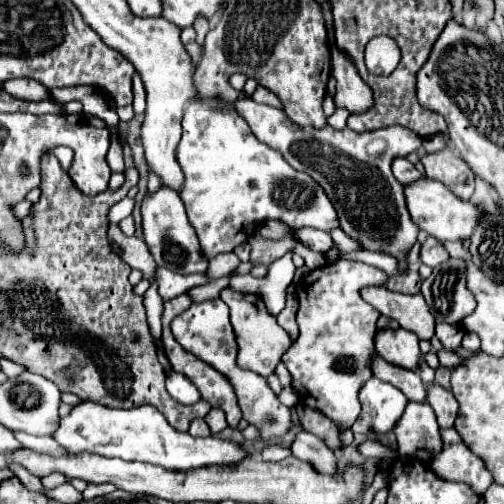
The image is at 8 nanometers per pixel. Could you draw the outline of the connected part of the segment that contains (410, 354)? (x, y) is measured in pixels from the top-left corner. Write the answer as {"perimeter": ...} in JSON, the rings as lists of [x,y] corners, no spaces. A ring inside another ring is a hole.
{"perimeter":[[[382,328],[382,330],[376,330],[374,334],[374,346],[376,346],[376,352],[392,364],[404,366],[408,370],[418,368],[420,348],[418,348],[416,334],[404,328],[396,328],[396,330]]]}

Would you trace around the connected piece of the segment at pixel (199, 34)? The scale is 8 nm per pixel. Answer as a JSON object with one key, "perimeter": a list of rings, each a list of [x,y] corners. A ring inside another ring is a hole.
{"perimeter":[[[199,17],[194,23],[194,29],[196,31],[196,42],[198,42],[203,49],[206,34],[210,30],[209,23],[203,17]]]}

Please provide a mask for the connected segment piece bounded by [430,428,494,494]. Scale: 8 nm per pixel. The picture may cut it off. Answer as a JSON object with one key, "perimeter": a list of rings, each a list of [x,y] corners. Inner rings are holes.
{"perimeter":[[[440,428],[440,438],[444,438],[444,450],[432,458],[430,468],[444,480],[466,482],[474,488],[474,492],[484,494],[494,482],[490,470],[484,466],[484,460],[468,450],[454,428]]]}

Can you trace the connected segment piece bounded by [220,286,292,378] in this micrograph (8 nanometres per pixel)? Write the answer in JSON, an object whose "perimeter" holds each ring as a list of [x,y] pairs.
{"perimeter":[[[228,286],[220,292],[220,298],[230,308],[230,320],[232,320],[232,326],[236,332],[236,342],[238,342],[238,358],[236,358],[238,366],[268,378],[270,374],[274,374],[276,366],[280,364],[282,354],[290,348],[290,344],[292,344],[290,334],[276,322],[276,316],[272,316],[268,312],[268,308],[264,306],[260,296],[252,296],[252,294],[244,296],[244,294],[234,292]]]}

